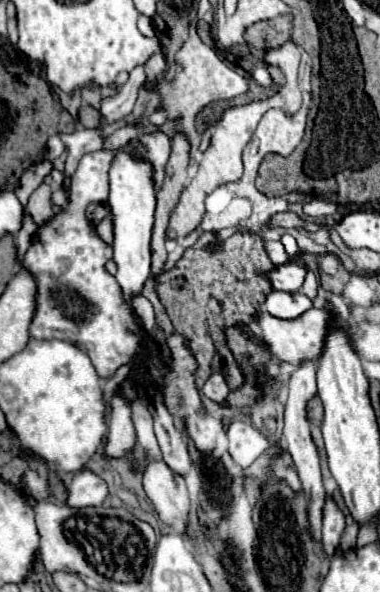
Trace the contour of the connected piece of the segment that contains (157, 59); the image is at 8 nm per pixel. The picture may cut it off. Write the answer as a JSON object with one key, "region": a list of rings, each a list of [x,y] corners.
{"region":[[[162,53],[152,55],[150,61],[146,63],[146,75],[148,75],[146,87],[148,87],[148,89],[154,89],[154,87],[156,87],[154,81],[164,73],[164,69],[166,69],[166,59],[164,59],[164,55],[162,55]]]}

